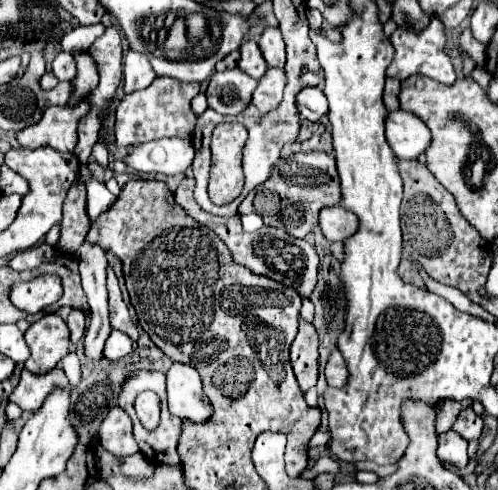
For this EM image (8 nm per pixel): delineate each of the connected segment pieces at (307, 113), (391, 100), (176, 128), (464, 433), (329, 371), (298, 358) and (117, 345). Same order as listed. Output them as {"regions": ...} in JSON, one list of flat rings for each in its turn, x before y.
{"regions":[[[304,87,296,95,296,107,298,107,302,119,320,121,320,117,328,111,328,101,320,87]],[[388,77,386,79,386,85,384,85,384,95,382,95,384,105,386,105,388,111,398,109,398,89,400,89,400,81]],[[156,77,150,87,126,95,116,109,114,135,118,145,138,145,162,137,190,139,196,125,196,115,190,109,190,99,198,95,198,89,198,83,182,83,174,77]],[[466,407,466,409,458,415,458,419,456,419,456,423,454,423,452,429,454,429,460,437,464,437,466,441,478,439,478,437,480,437,480,431,482,431,482,417,476,415,472,407]],[[338,351,330,353,324,367,324,375,330,387,342,387,346,383,346,363]],[[300,319,298,335,290,349,294,375,302,391,308,391,318,381,318,335,312,323]],[[112,331,110,337,106,339,106,347,104,347,104,357,116,361,122,359,126,355,130,355,134,351,136,341,132,341,130,337,126,337,126,333,120,331]]]}

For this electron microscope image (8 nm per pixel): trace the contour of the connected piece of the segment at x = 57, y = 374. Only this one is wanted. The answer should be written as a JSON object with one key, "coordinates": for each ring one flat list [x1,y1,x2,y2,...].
{"coordinates":[[56,367,48,373,42,373,42,375,36,375,36,373,30,373,24,369,18,387,10,395,10,401,20,405,24,411,36,413,54,389,68,389,68,387,70,387,68,377,66,377,64,369,60,369,60,367]]}

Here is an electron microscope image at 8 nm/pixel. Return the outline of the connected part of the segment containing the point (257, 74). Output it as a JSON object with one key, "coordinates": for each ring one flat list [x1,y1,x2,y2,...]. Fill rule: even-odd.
{"coordinates":[[246,41,242,47,240,47,240,53,242,53,242,59,240,59,240,69,244,73,248,73,250,77,254,79,260,79,266,69,268,69,268,63,264,61,262,53,260,53,260,47,256,41]]}

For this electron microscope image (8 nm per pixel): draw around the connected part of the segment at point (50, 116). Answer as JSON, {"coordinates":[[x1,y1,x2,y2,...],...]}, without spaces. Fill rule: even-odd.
{"coordinates":[[80,101,72,107,48,107,42,119,36,125,30,125,18,131,16,139,22,147,36,149,42,145,54,147,54,143,64,145,62,151,72,151,76,145,76,123,88,111,86,101]]}

